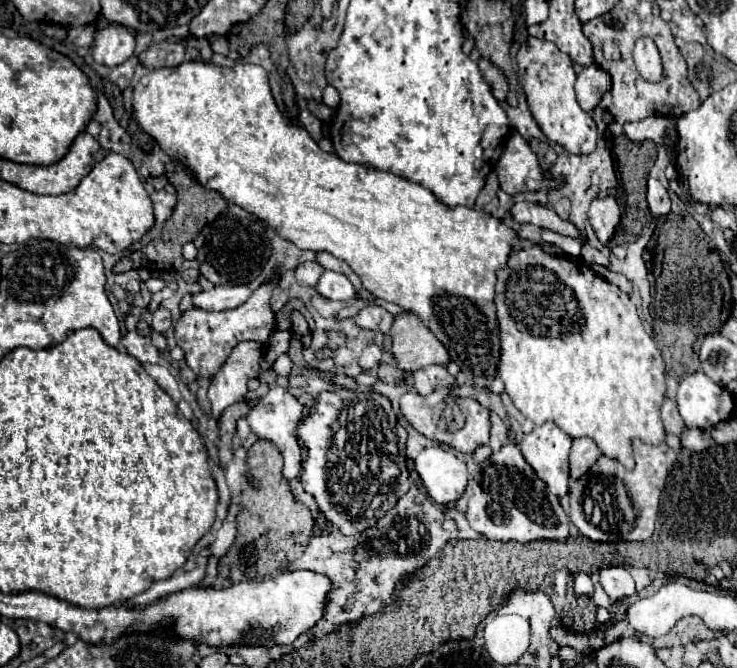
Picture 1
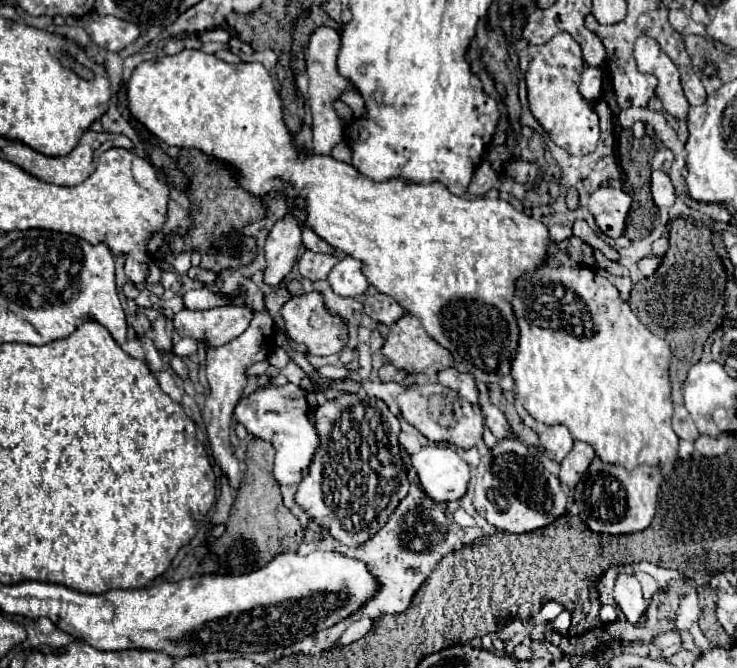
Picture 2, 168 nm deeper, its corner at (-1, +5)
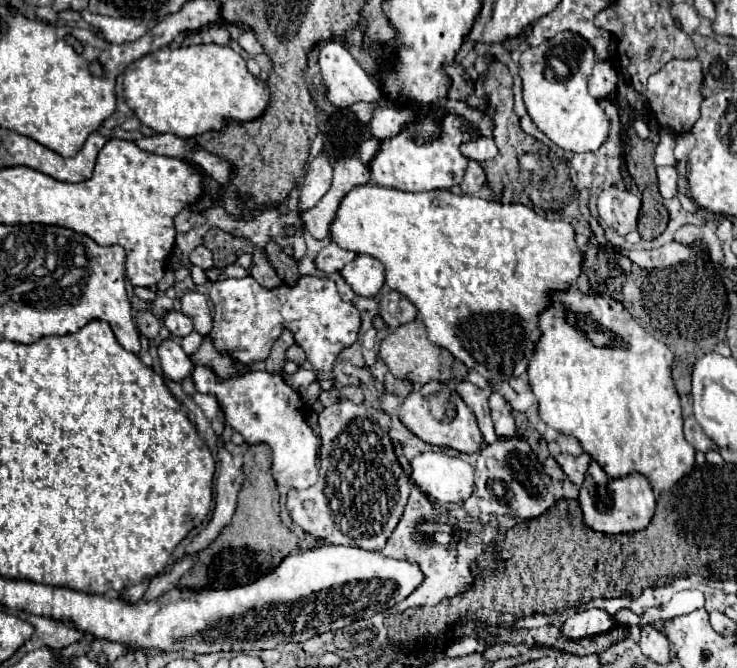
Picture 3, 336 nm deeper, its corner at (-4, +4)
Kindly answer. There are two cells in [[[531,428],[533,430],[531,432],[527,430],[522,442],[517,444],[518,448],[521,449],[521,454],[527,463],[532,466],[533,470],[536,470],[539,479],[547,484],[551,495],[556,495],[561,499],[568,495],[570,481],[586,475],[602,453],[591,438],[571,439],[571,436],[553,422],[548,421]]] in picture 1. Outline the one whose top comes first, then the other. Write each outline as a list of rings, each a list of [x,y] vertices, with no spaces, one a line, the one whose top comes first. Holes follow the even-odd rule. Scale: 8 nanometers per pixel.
[[[545,422],[539,426],[531,427],[533,430],[527,430],[526,435],[521,443],[518,443],[518,448],[521,449],[521,454],[536,470],[536,474],[540,480],[547,484],[548,491],[551,495],[556,495],[558,498],[568,495],[570,479],[569,461],[573,439],[567,433],[563,432],[557,424],[553,422]]]
[[[591,438],[573,439],[568,457],[570,479],[577,480],[594,466],[602,453]]]

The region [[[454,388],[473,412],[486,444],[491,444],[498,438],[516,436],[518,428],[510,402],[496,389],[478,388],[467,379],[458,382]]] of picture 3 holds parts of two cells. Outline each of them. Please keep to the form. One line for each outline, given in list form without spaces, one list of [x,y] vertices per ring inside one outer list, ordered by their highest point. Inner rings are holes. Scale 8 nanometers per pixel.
[[[467,379],[458,382],[454,388],[461,398],[463,398],[468,408],[471,409],[475,419],[477,419],[477,424],[479,425],[479,430],[481,431],[484,442],[486,442],[486,444],[495,442],[498,439],[498,436],[495,434],[488,403],[491,388],[478,388]]]
[[[491,389],[488,403],[495,434],[497,434],[498,438],[516,436],[518,428],[515,423],[510,402],[507,402],[496,389]]]

